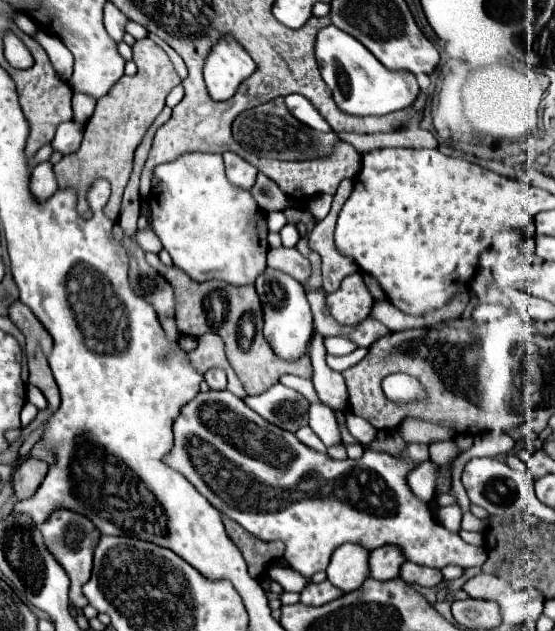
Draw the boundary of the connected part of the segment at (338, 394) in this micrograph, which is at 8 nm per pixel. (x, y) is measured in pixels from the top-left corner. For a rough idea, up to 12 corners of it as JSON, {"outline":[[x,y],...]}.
{"outline":[[314,333],[310,351],[314,387],[322,403],[346,409],[346,385],[324,357],[322,337]]}

